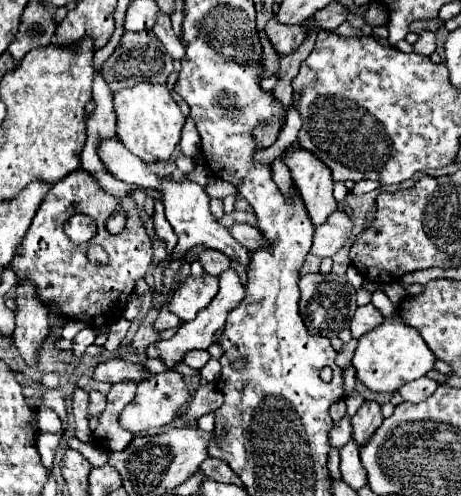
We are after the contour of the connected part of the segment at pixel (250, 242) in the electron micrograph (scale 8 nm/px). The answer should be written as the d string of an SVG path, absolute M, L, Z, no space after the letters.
M236 223L230 227L230 233L234 235L234 239L242 245L242 247L248 247L248 251L256 251L260 247L268 247L268 241L266 237L252 225L246 225L246 223Z

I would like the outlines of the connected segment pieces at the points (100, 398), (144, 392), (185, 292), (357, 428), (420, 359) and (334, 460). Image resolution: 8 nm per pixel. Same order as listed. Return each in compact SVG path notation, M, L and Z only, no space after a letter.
M92 389L92 391L90 391L90 407L88 407L90 415L96 417L96 415L100 415L104 409L106 409L106 395L104 395L102 391Z
M176 371L158 373L156 379L152 379L148 383L138 383L134 401L120 413L120 425L134 435L154 429L154 427L168 425L182 413L182 409L186 409L190 399L192 399L192 391L188 389L188 385L180 373L176 373Z
M204 275L204 279L186 277L172 295L170 311L178 315L182 321L192 321L198 315L198 311L210 305L216 293L218 293L218 277L212 275Z
M364 401L362 407L358 409L358 413L352 417L352 437L356 439L358 445L362 445L380 425L382 425L384 417L380 413L380 403L376 401Z
M396 311L392 317L384 317L384 321L376 329L364 333L358 339L352 365L356 369L356 377L368 389L392 393L392 391L398 391L404 383L424 377L434 367L434 361L436 357L432 355L432 351L428 349L420 333L414 327L406 325L400 313Z
M332 447L330 453L328 453L328 469L330 469L330 475L332 475L334 479L340 479L338 465L340 465L340 449Z

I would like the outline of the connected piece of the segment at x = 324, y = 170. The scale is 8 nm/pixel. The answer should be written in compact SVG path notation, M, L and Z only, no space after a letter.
M298 149L286 155L286 165L292 171L292 179L306 203L308 215L314 227L320 227L336 209L338 203L332 197L332 171L316 155Z

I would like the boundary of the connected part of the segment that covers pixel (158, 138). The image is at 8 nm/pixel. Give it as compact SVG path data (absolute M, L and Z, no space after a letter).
M138 83L134 87L122 89L114 97L114 111L118 127L116 135L128 147L128 151L138 155L146 163L170 159L176 145L180 143L180 131L184 127L186 117L182 115L176 101L170 97L166 85Z

